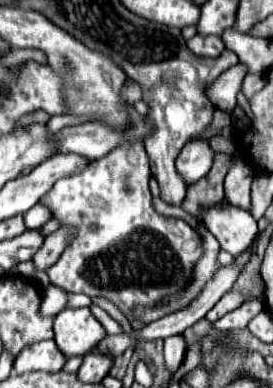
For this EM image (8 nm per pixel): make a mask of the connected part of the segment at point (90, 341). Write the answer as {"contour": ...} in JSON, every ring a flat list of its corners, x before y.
{"contour":[[89,308,61,310,53,320,53,330,55,344,67,358,89,354,105,336,103,326]]}

